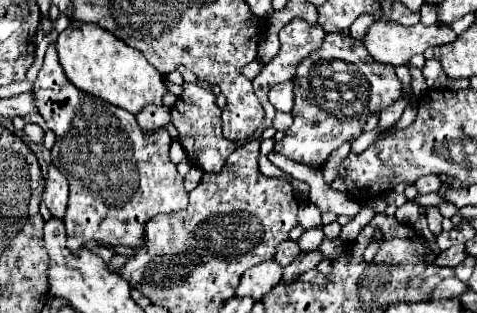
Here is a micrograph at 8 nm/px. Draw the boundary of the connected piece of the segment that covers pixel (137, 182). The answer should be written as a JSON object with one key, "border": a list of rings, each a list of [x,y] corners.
{"border":[[[49,43],[47,47],[45,63],[39,71],[37,81],[33,83],[33,97],[39,115],[55,133],[55,145],[51,147],[51,163],[59,167],[59,171],[69,181],[69,205],[65,215],[65,227],[67,247],[71,249],[71,253],[79,253],[85,241],[99,241],[109,245],[125,243],[133,249],[141,247],[147,219],[159,213],[175,213],[187,207],[187,191],[183,187],[183,177],[169,161],[169,133],[161,129],[153,135],[145,135],[137,125],[135,115],[111,103],[103,103],[103,99],[95,99],[93,95],[79,91],[69,79],[65,79],[65,71],[59,63],[57,49],[53,43]]]}

